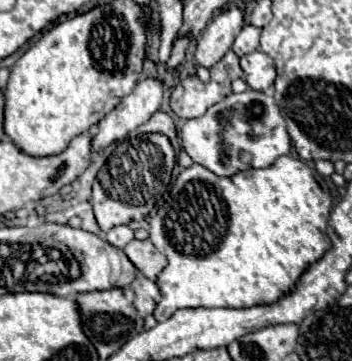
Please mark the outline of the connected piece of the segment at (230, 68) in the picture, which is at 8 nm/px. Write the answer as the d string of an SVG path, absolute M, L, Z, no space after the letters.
M227 51L221 61L217 61L211 69L211 79L203 83L197 75L191 75L173 89L171 93L171 109L181 119L193 119L203 115L211 105L219 103L223 97L231 93L231 83L237 77L243 77L243 69L239 67L239 57L233 51Z

